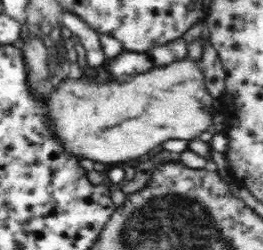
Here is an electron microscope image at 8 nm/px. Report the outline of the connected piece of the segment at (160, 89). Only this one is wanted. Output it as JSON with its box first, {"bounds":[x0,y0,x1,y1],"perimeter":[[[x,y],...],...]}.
{"bounds":[23,38,213,165],"perimeter":[[[31,38],[23,46],[23,54],[28,68],[28,83],[32,92],[36,92],[38,96],[42,96],[48,102],[48,113],[54,122],[56,137],[63,143],[65,151],[71,152],[77,156],[77,159],[88,158],[99,163],[119,165],[119,162],[133,160],[133,158],[147,154],[155,146],[162,145],[165,140],[175,138],[175,140],[197,142],[197,138],[212,126],[211,102],[213,102],[213,98],[205,90],[203,74],[191,58],[183,58],[181,61],[155,68],[145,74],[137,74],[123,84],[117,84],[117,82],[97,84],[97,82],[91,82],[89,78],[81,78],[81,80],[65,80],[57,88],[49,90],[49,88],[45,88],[45,82],[49,76],[47,57],[54,58],[53,50],[45,47],[41,38]]]}

